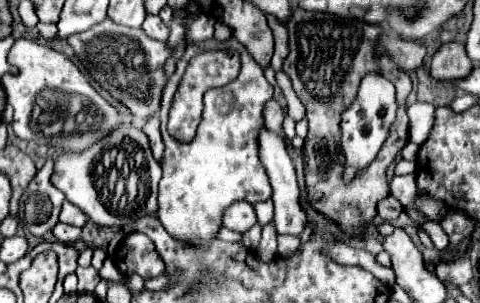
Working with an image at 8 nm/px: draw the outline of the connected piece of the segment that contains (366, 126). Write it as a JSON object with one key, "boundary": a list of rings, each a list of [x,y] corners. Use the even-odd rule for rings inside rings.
{"boundary":[[[380,74],[364,76],[354,104],[342,114],[342,142],[340,142],[340,148],[346,156],[346,172],[344,172],[346,180],[352,180],[352,176],[358,170],[362,170],[366,164],[370,164],[370,160],[374,160],[374,156],[378,154],[380,146],[384,144],[384,140],[388,136],[388,128],[390,128],[394,116],[396,116],[394,84],[390,84],[390,80],[386,80]]]}

